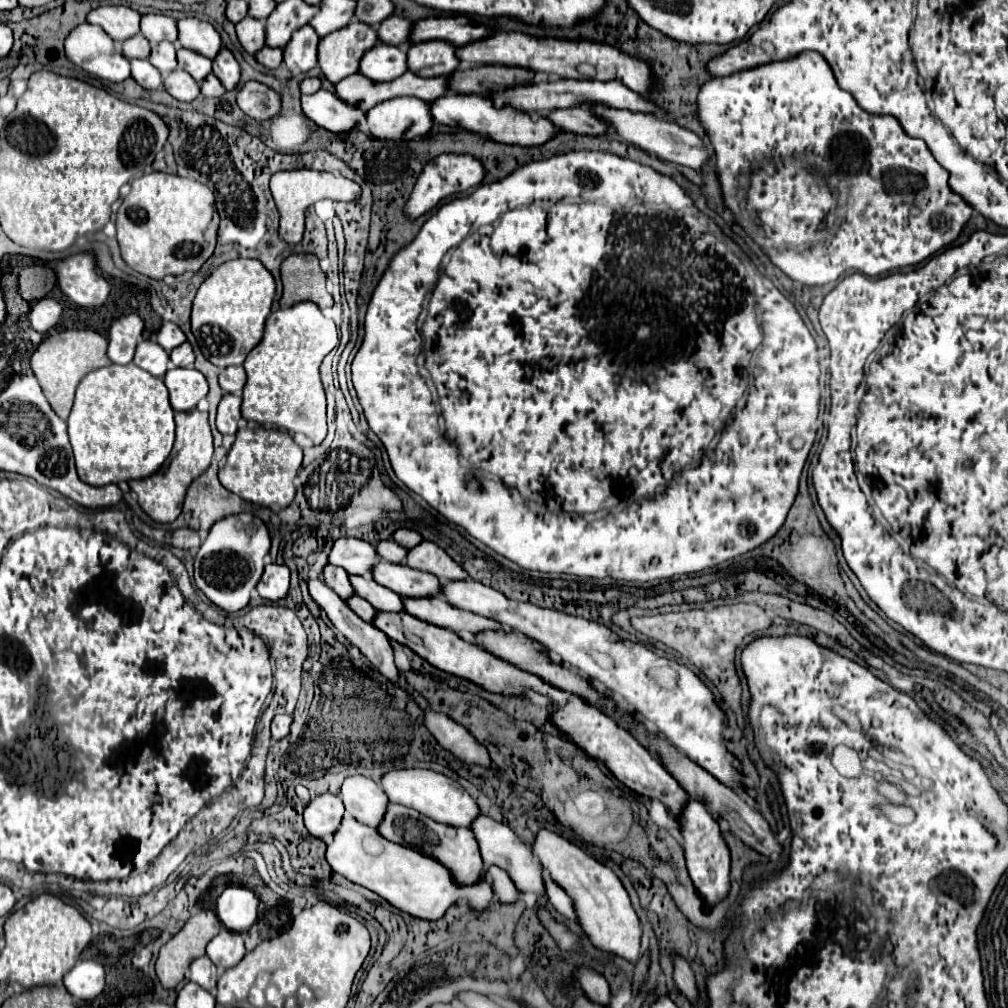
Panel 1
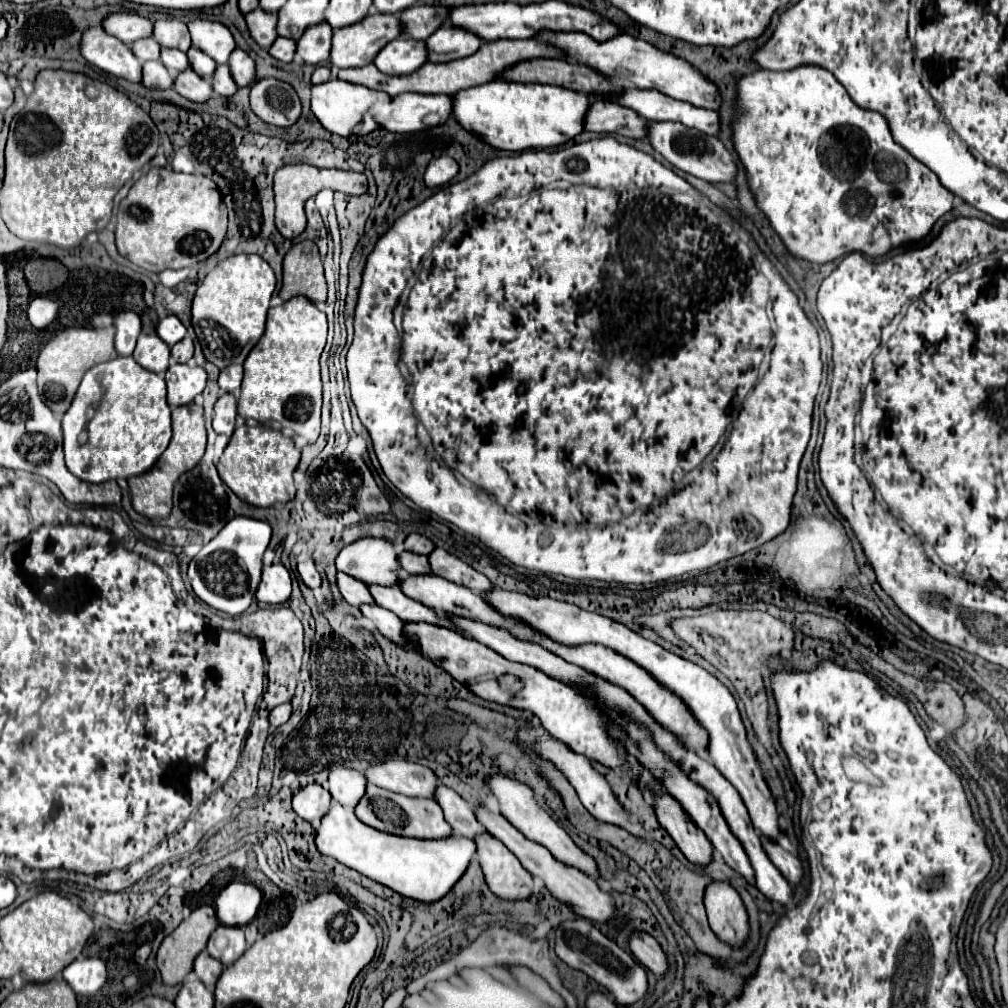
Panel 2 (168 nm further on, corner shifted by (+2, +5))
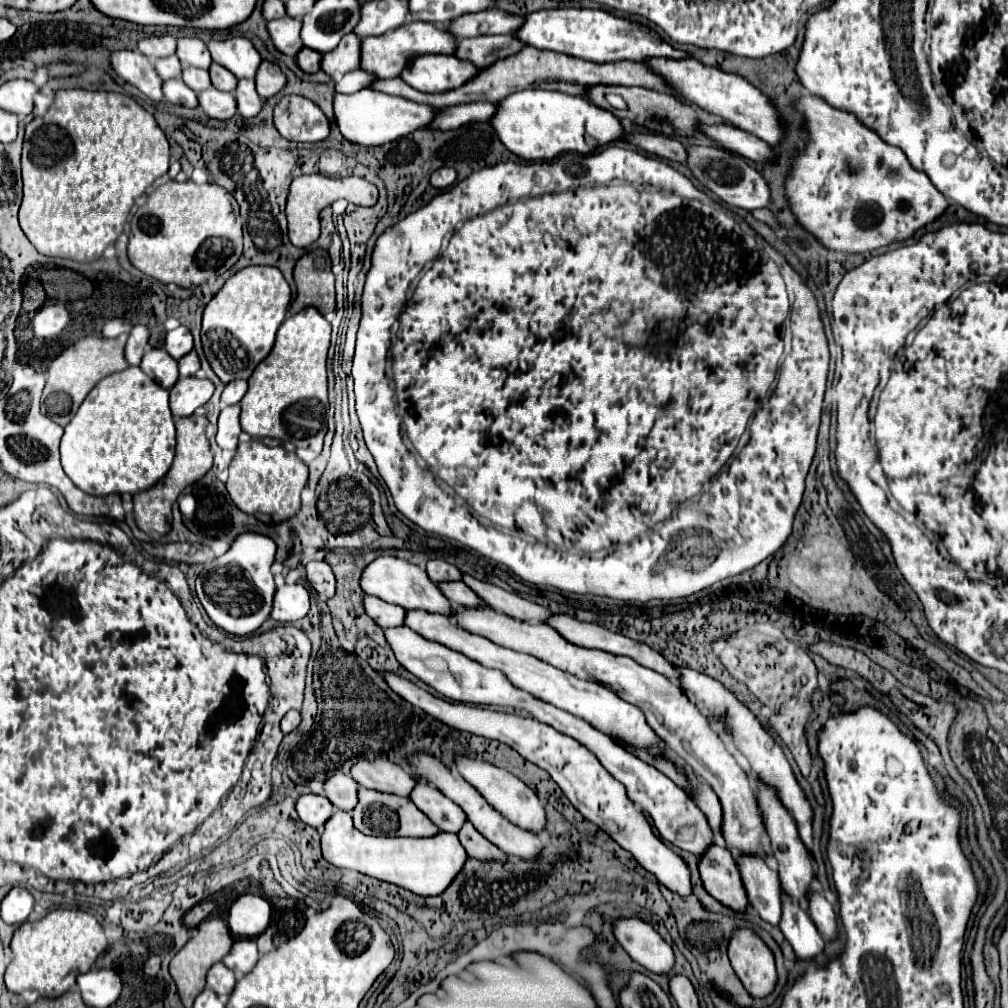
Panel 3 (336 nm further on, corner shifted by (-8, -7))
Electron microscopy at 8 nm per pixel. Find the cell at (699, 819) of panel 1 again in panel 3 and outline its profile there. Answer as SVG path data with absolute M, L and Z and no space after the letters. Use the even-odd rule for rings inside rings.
M735 930L729 938L729 960L751 996L767 996L775 982L775 960L769 946L751 930Z

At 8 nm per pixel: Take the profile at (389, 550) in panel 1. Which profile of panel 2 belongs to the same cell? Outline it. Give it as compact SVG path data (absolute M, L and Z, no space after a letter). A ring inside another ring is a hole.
M403 552L403 554L399 554L399 558L401 558L399 564L405 572L409 572L409 574L431 574L431 566L429 566L427 556Z

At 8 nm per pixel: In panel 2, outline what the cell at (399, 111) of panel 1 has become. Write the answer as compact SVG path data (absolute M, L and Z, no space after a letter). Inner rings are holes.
M399 94L391 110L377 114L377 122L389 132L419 132L443 124L453 112L449 94Z

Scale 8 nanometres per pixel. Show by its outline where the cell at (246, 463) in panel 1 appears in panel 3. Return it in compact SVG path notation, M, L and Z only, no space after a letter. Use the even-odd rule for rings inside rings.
M259 440L241 442L235 458L229 464L227 492L239 510L247 514L269 516L273 524L289 520L301 508L301 490L307 484L307 466L297 458L295 452L287 452L285 448L265 446Z

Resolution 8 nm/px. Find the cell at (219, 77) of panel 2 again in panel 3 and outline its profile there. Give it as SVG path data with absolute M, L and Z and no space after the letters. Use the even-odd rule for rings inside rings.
M239 80L237 90L235 90L235 100L237 100L237 110L243 118L255 116L263 106L263 100L259 98L259 94L255 90L253 80Z

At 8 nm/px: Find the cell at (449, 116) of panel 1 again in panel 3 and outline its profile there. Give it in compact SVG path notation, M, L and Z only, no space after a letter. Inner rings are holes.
M521 90L507 96L497 104L497 112L491 116L489 124L501 144L525 162L551 162L561 152L587 154L623 136L623 126L611 112L601 110L585 98L545 90Z

